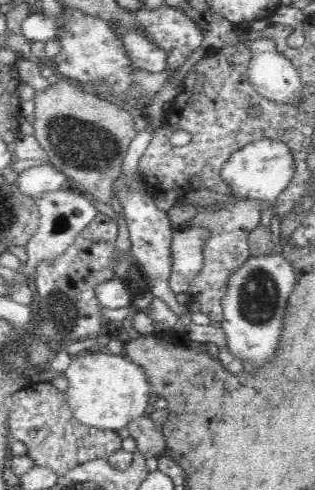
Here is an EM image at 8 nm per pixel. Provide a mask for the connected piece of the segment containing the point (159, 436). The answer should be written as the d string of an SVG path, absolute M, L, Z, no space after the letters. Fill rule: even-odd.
M146 414L130 422L127 428L129 438L136 441L137 452L142 453L146 459L158 458L166 450L164 426L153 422Z

